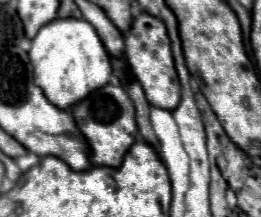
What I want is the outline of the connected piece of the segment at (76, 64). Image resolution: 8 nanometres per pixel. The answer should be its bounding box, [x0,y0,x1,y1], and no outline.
[30,19,112,109]

